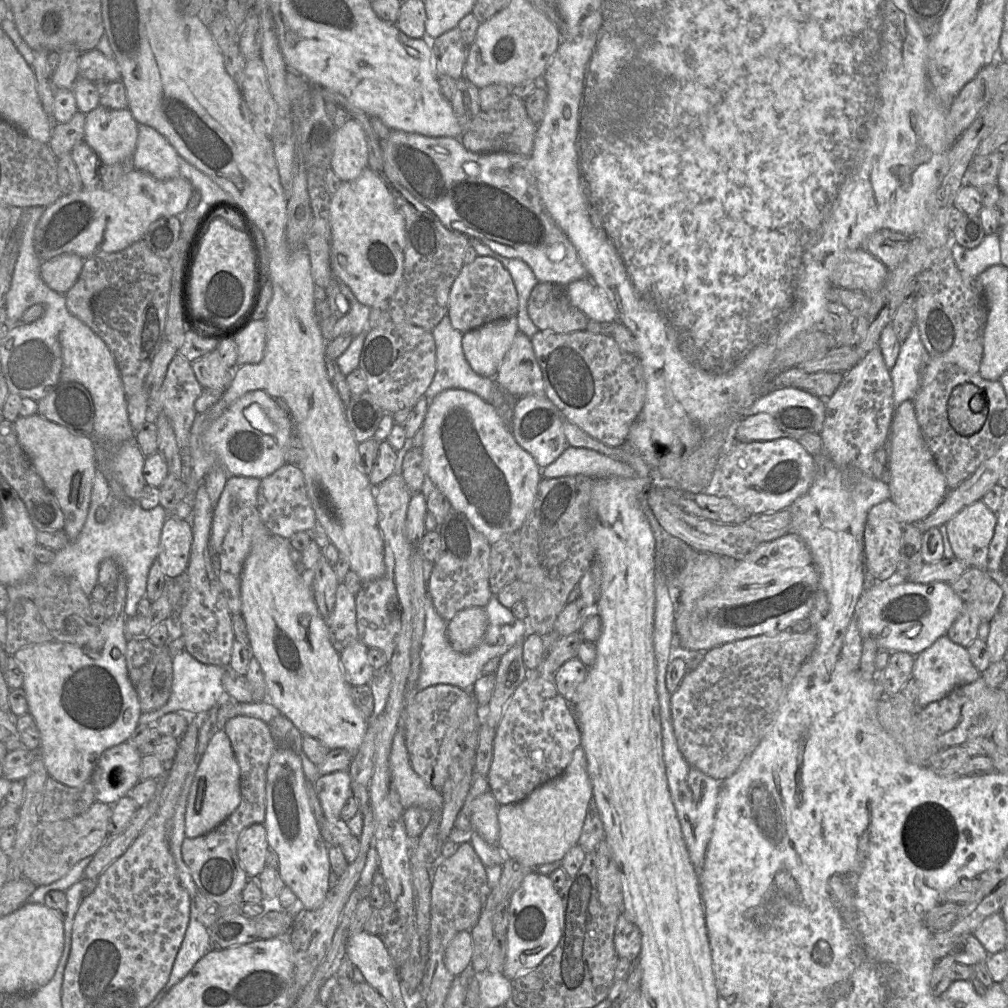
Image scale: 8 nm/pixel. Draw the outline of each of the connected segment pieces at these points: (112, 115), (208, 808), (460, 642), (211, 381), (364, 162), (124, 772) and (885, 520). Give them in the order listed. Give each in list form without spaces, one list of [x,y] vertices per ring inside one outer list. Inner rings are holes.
[[[98,105],[85,114],[83,141],[96,152],[104,165],[120,163],[125,157],[133,156],[137,137],[138,123],[128,108],[108,109]]]
[[[219,730],[210,739],[190,787],[185,836],[193,839],[214,830],[237,809],[240,802],[240,767],[227,734]]]
[[[469,607],[459,611],[447,622],[447,638],[456,652],[468,653],[482,642],[487,627],[485,608]]]
[[[216,349],[191,362],[191,366],[203,388],[226,390],[233,378],[233,369],[222,363]]]
[[[349,119],[342,126],[336,127],[333,144],[333,154],[330,168],[341,181],[356,179],[368,166],[368,146],[362,126],[355,120]]]
[[[129,743],[105,750],[91,776],[97,802],[114,805],[139,782],[142,754]]]
[[[891,499],[877,503],[868,511],[863,536],[866,578],[895,579],[902,529]]]

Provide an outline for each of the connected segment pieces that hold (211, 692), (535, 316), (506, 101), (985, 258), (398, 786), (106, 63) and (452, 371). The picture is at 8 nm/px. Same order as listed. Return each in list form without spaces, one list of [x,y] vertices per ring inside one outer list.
[[[184,650],[173,658],[173,683],[169,700],[155,711],[142,713],[139,724],[154,726],[161,717],[171,712],[187,714],[192,716],[191,721],[199,722],[202,715],[224,702],[226,697],[222,685],[222,676],[226,668],[203,664]]]
[[[538,282],[528,299],[528,314],[539,330],[570,333],[586,330],[588,317],[575,307],[566,287]]]
[[[511,93],[488,110],[481,110],[460,136],[464,147],[473,153],[507,152],[531,156],[538,126],[527,113],[524,100]]]
[[[998,234],[986,235],[974,249],[966,249],[952,242],[949,249],[963,277],[976,279],[991,266],[1001,264]]]
[[[399,728],[394,735],[389,765],[391,784],[405,809],[419,806],[433,812],[441,811],[442,794],[427,785],[412,768],[403,728]]]
[[[98,49],[81,53],[78,61],[79,79],[91,82],[120,80],[120,68],[113,57],[106,57]]]
[[[445,315],[431,332],[436,347],[436,372],[431,384],[424,394],[424,397],[428,401],[431,401],[444,390],[463,389],[476,394],[490,403],[491,395],[496,387],[494,378],[480,376],[472,370],[462,349],[463,333],[452,327],[449,316]]]

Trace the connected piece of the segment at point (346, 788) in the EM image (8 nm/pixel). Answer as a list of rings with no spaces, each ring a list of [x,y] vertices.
[[[348,770],[320,775],[314,785],[324,817],[328,820],[340,819],[340,812],[352,795]]]

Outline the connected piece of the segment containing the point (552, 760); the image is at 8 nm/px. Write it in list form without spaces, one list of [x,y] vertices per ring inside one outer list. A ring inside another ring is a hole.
[[[531,673],[514,692],[512,698],[508,702],[504,715],[498,727],[496,728],[493,760],[487,775],[487,780],[489,783],[489,791],[492,793],[492,795],[494,796],[499,805],[507,805],[511,803],[521,802],[537,787],[560,776],[565,771],[570,761],[572,760],[574,750],[580,746],[581,746],[581,731],[578,722],[575,718],[575,714],[571,709],[570,703],[558,692],[557,687],[552,678],[542,677],[539,674]]]

